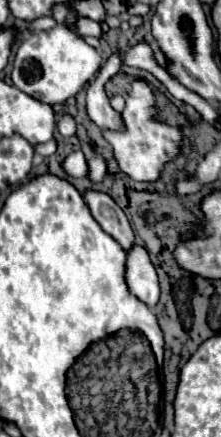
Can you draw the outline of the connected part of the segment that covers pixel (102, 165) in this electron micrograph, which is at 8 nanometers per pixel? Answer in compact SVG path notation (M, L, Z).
M97 154L89 160L89 178L93 182L101 182L107 174L107 158L103 154Z

